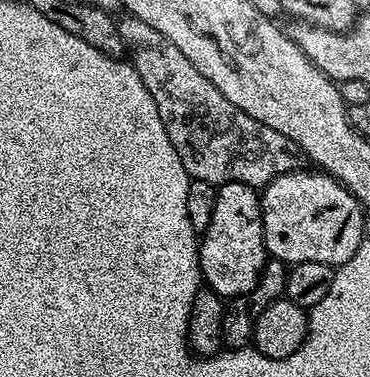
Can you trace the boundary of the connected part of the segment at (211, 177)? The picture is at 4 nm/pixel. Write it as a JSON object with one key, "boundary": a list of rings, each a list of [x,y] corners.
{"boundary":[[[135,16],[123,17],[117,21],[117,28],[128,49],[129,63],[140,74],[140,82],[144,82],[148,94],[152,94],[152,102],[160,110],[160,122],[164,122],[168,138],[176,146],[176,154],[180,154],[191,180],[215,186],[235,180],[261,190],[280,174],[297,172],[303,167],[304,157],[292,138],[232,106],[160,30],[152,30],[148,22]]]}

